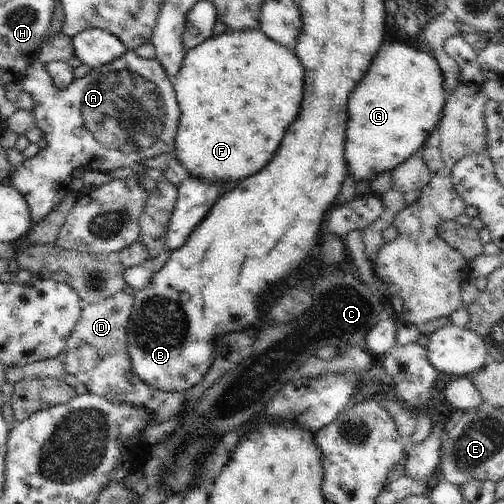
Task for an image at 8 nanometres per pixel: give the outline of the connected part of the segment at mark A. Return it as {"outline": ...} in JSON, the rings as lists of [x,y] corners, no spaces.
{"outline":[[[128,51],[112,63],[92,68],[84,78],[75,79],[62,90],[54,86],[52,78],[45,71],[45,65],[35,59],[33,64],[23,71],[21,83],[23,92],[30,94],[34,100],[35,127],[42,130],[48,146],[40,149],[33,158],[26,159],[20,167],[15,168],[6,183],[16,188],[28,202],[33,225],[42,222],[48,214],[57,210],[70,190],[72,172],[75,169],[112,173],[118,168],[130,168],[138,180],[143,180],[148,176],[146,173],[148,168],[141,164],[142,160],[164,153],[172,154],[175,151],[180,110],[172,80],[166,76],[166,70],[156,59],[144,60],[133,51]]]}

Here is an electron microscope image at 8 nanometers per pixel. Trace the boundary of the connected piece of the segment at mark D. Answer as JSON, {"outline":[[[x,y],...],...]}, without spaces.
{"outline":[[[120,292],[100,303],[85,304],[80,319],[66,347],[58,357],[25,365],[24,367],[6,367],[5,378],[15,385],[25,379],[46,379],[47,377],[76,377],[78,382],[86,385],[90,393],[106,398],[108,401],[124,402],[130,405],[144,406],[155,414],[155,420],[162,422],[172,418],[178,408],[184,404],[184,394],[158,392],[144,385],[132,371],[132,364],[127,346],[127,325],[130,321],[135,296]]]}

